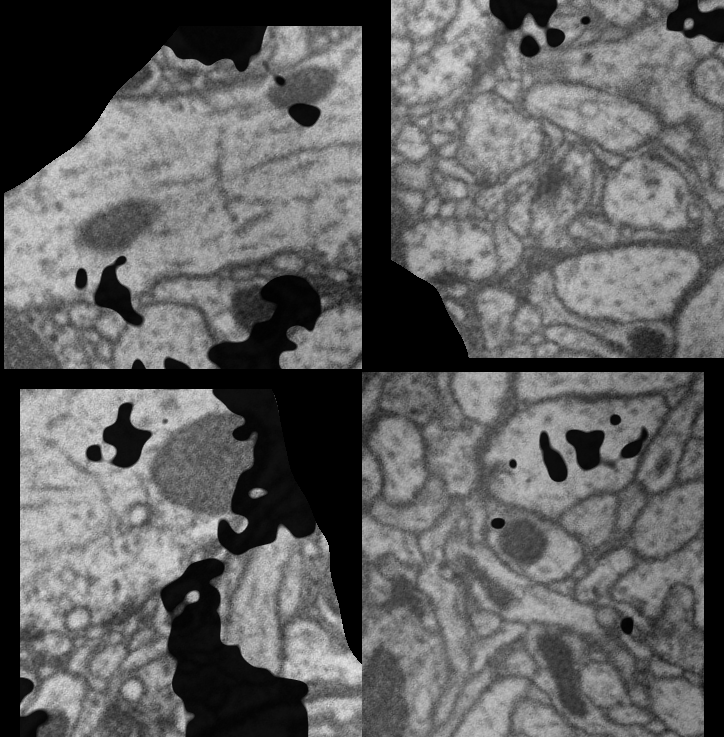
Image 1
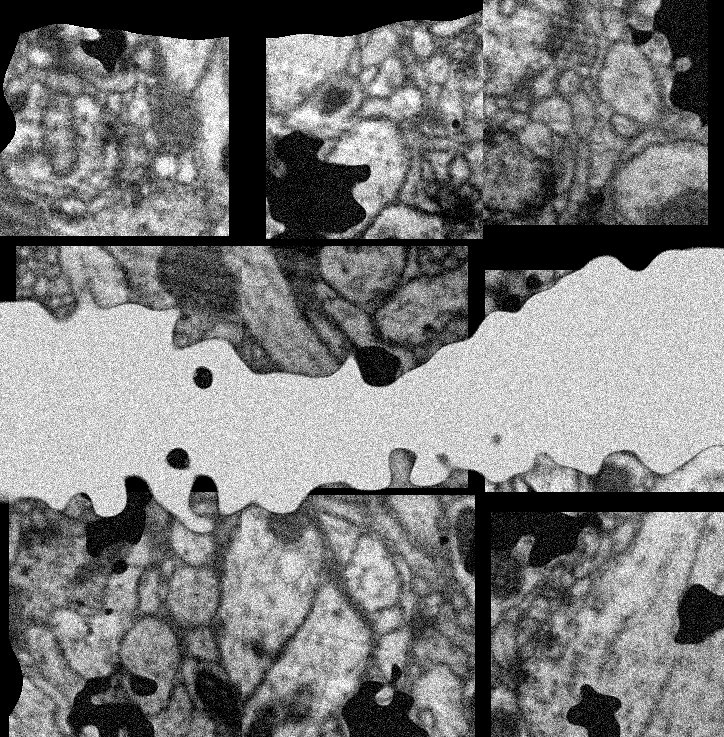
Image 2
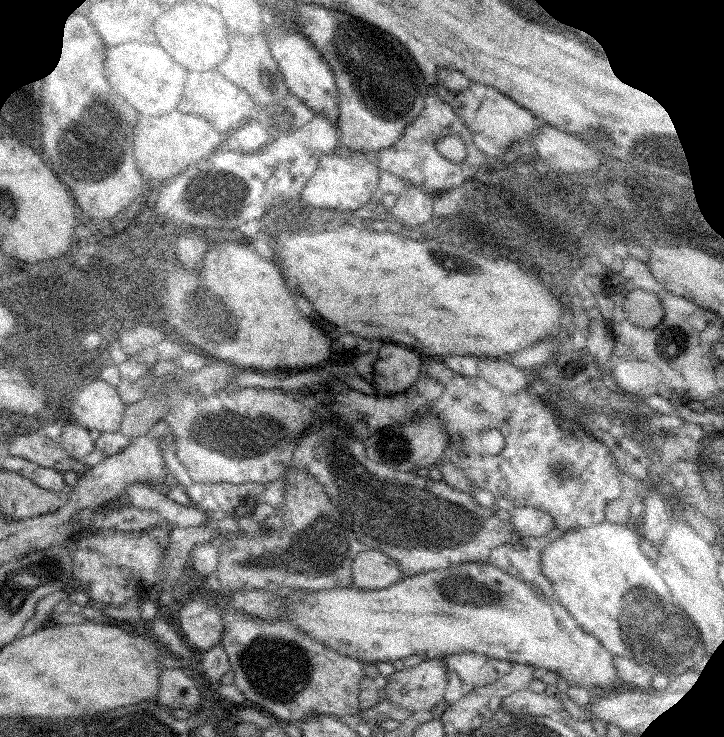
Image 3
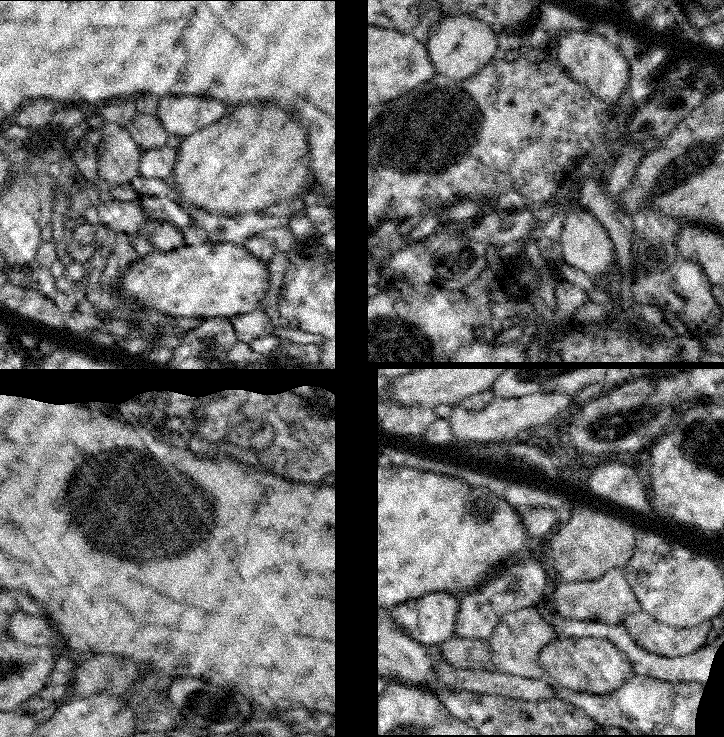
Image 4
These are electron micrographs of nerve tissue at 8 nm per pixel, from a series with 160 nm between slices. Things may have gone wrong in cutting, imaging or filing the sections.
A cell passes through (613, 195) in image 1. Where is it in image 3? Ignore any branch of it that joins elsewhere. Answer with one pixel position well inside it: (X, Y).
(530, 521)

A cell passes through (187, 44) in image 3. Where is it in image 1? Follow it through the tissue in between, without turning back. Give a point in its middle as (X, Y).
(670, 520)

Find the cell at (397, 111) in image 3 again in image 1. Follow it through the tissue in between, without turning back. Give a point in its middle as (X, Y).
(604, 685)

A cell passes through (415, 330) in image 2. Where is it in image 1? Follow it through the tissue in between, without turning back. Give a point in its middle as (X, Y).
(619, 124)

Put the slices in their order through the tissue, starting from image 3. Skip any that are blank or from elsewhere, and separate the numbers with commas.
3, 4, 2, 1

